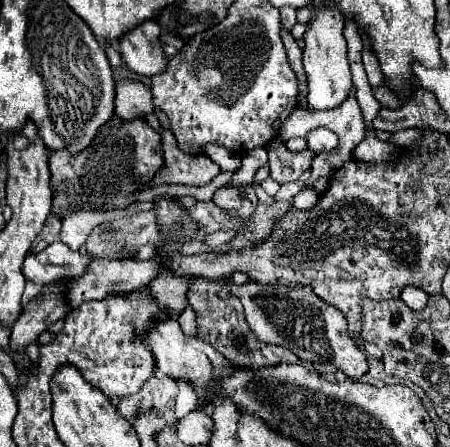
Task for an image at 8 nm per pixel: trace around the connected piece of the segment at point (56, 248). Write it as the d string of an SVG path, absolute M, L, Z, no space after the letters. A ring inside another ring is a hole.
M58 241L36 255L28 253L22 271L26 279L48 285L52 281L58 281L60 277L80 277L88 269L92 259L94 257L90 253L82 255Z

